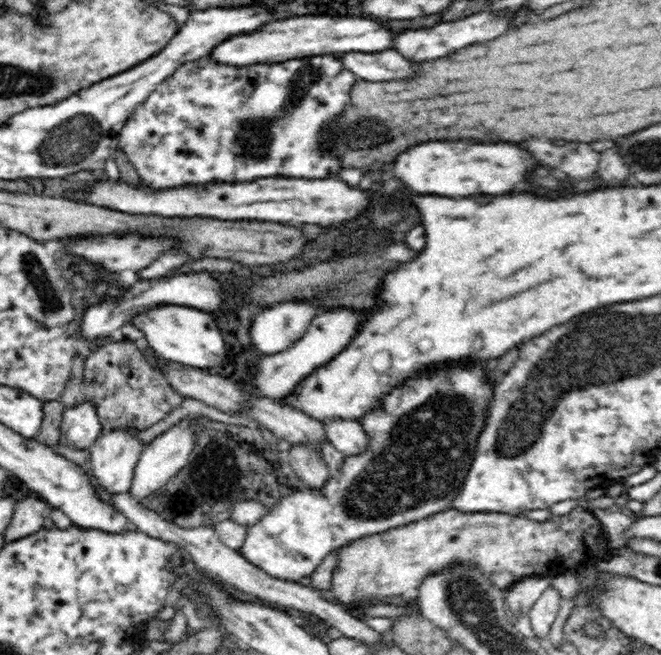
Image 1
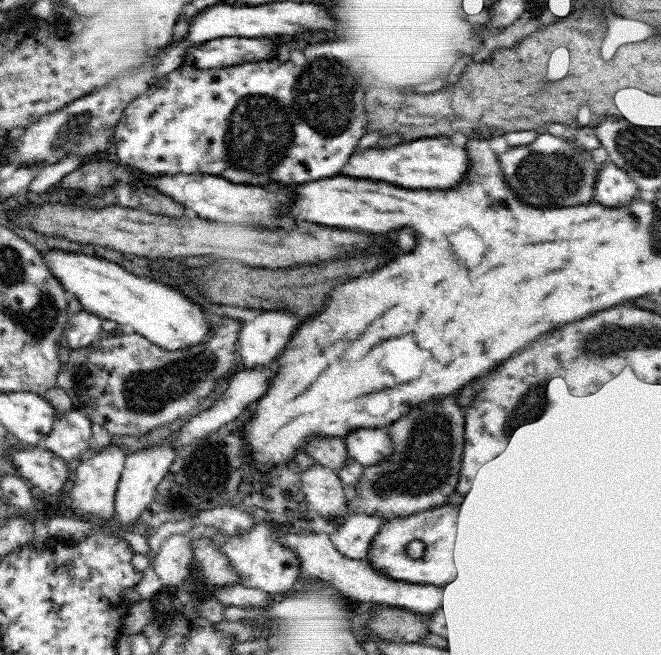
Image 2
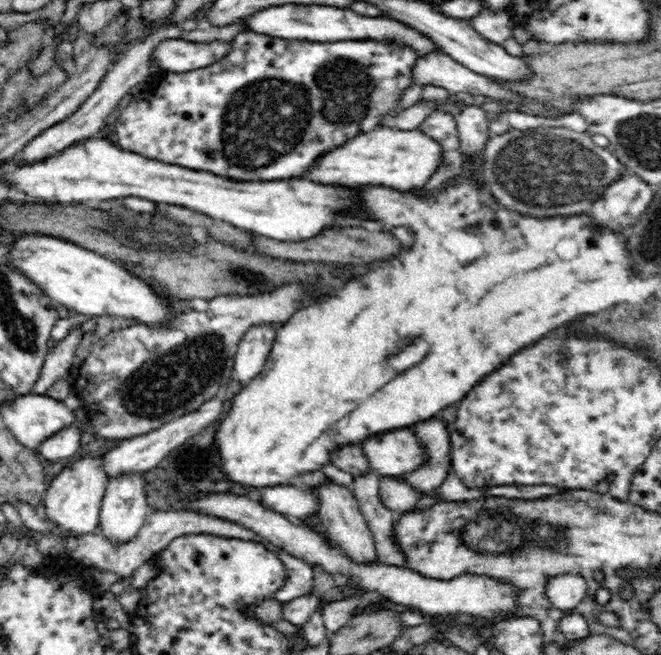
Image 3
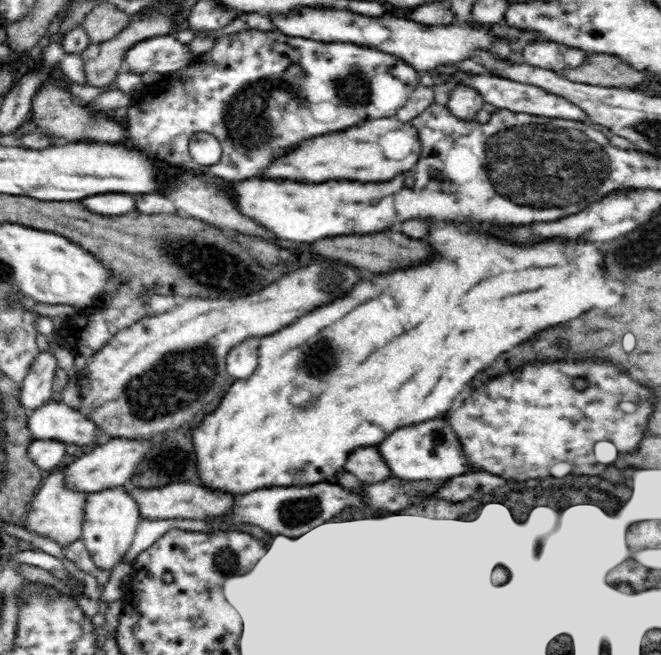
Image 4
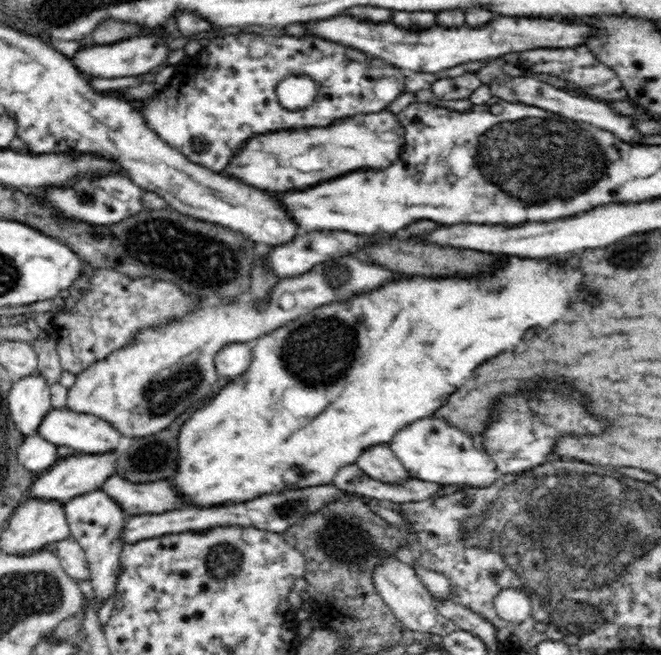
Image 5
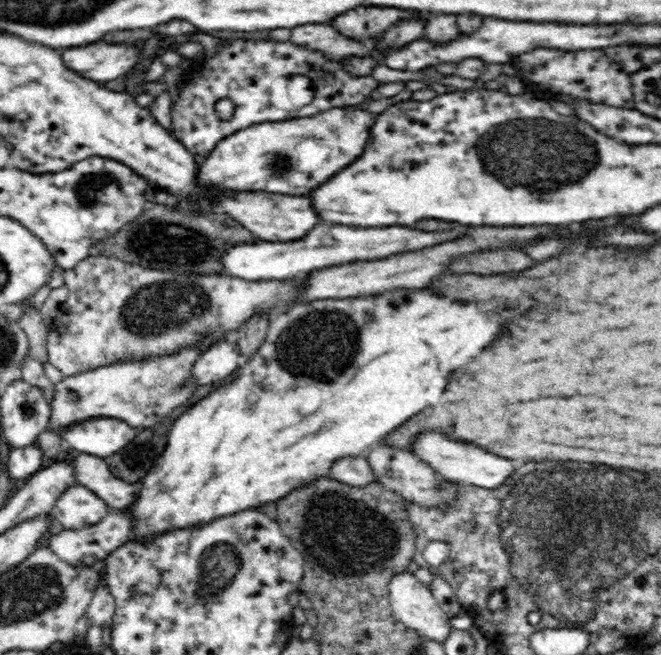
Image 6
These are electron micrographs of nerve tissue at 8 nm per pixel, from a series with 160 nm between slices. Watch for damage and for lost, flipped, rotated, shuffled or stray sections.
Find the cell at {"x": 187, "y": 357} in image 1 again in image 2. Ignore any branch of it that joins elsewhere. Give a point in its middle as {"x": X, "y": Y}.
{"x": 168, "y": 319}

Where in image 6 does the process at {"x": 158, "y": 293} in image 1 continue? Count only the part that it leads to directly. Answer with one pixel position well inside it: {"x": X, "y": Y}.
{"x": 25, "y": 413}

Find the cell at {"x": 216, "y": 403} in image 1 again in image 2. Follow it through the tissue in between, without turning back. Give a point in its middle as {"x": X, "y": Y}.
{"x": 330, "y": 452}

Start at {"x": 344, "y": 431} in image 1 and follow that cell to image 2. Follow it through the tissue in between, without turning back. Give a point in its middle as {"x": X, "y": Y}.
{"x": 368, "y": 447}

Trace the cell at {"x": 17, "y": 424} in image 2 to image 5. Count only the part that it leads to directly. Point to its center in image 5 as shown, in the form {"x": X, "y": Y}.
{"x": 82, "y": 431}

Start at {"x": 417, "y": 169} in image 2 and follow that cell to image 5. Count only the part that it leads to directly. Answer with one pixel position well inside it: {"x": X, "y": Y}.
{"x": 289, "y": 160}

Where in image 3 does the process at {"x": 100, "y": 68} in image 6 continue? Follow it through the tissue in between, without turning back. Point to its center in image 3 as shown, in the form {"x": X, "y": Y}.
{"x": 177, "y": 55}

